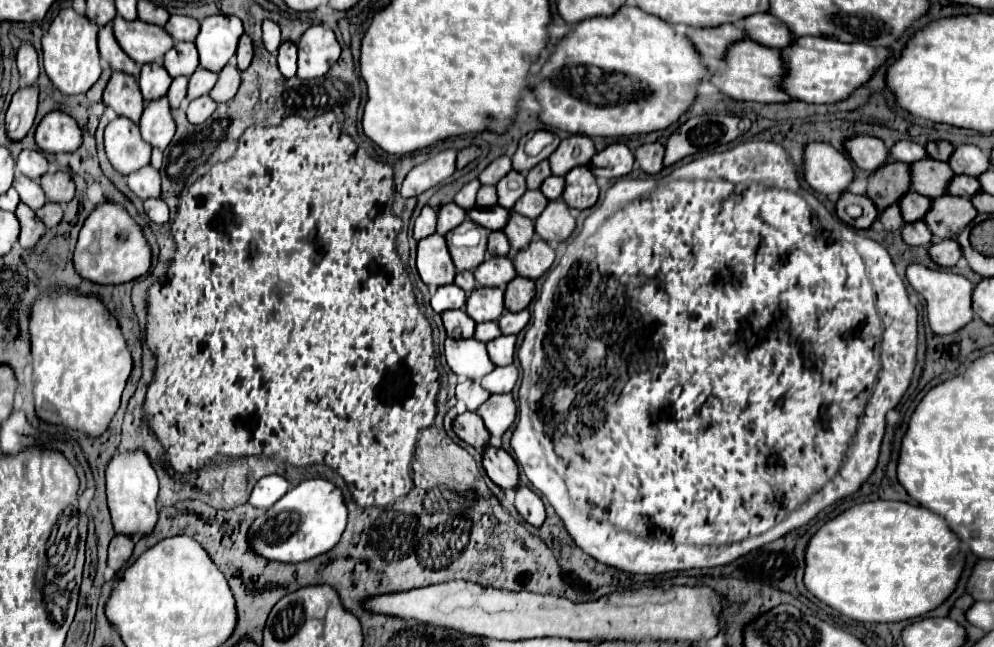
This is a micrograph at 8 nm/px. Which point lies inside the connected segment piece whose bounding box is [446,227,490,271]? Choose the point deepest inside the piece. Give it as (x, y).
(463, 258)

